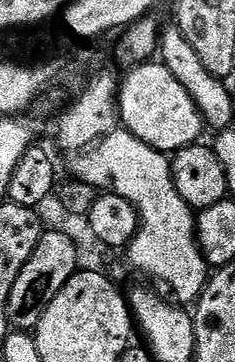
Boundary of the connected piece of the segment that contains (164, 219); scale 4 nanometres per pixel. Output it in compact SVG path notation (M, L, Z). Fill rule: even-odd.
M115 129L109 131L96 145L91 145L73 156L74 164L70 167L70 175L75 180L87 182L102 193L113 193L124 197L138 210L140 229L128 244L130 263L138 271L167 283L182 299L197 300L205 287L208 278L206 259L198 247L198 239L194 235L195 212L180 197L174 188L172 163L163 152L157 151L152 145L140 141L130 131Z

